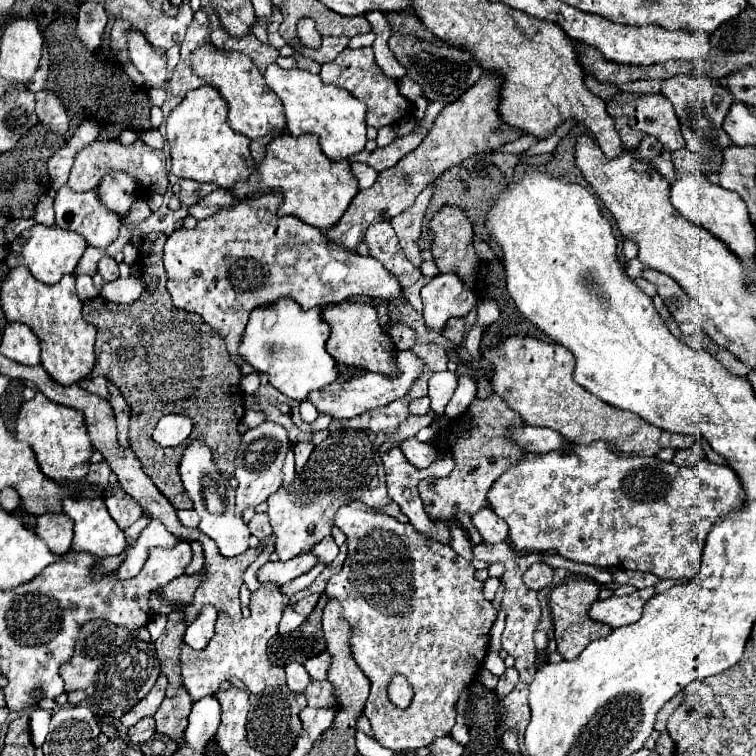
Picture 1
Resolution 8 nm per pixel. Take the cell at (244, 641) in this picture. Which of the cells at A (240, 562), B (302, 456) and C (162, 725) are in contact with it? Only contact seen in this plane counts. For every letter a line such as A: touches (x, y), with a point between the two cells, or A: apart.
A: touches (228, 618)
B: apart
C: touches (188, 693)

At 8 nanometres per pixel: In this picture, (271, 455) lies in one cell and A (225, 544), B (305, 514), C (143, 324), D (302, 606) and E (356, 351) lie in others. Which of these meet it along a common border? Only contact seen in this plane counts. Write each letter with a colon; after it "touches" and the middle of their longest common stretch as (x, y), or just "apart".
A: touches (234, 505)
B: touches (273, 493)
C: touches (235, 455)
D: apart
E: apart

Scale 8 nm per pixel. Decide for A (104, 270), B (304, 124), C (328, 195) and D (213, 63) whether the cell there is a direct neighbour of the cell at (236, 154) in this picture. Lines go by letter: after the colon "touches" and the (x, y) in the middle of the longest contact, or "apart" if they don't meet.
A: apart
B: apart
C: touches (250, 169)
D: touches (227, 111)

